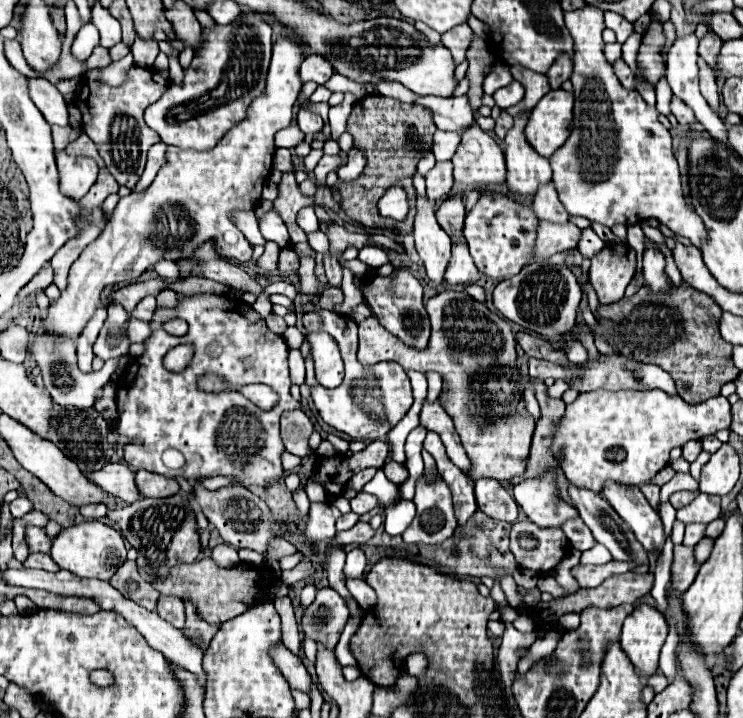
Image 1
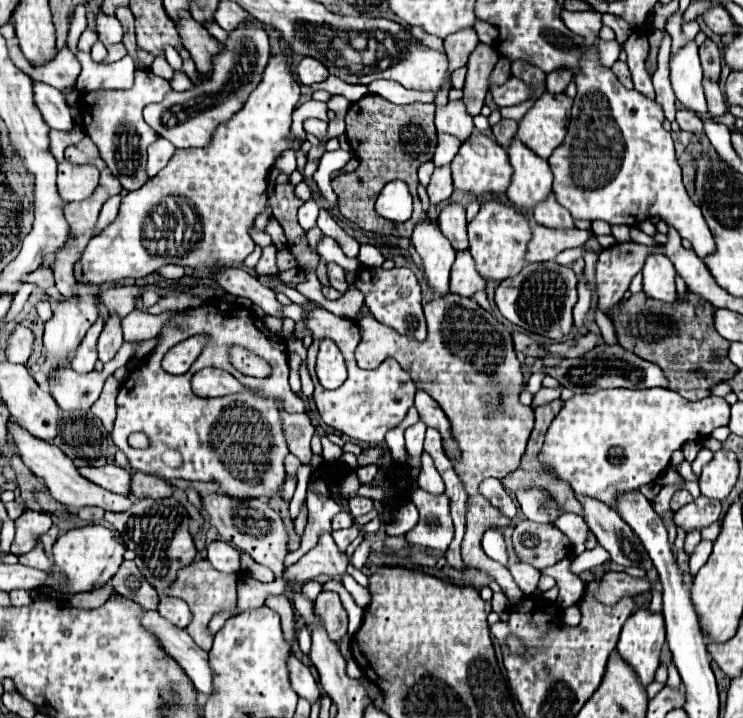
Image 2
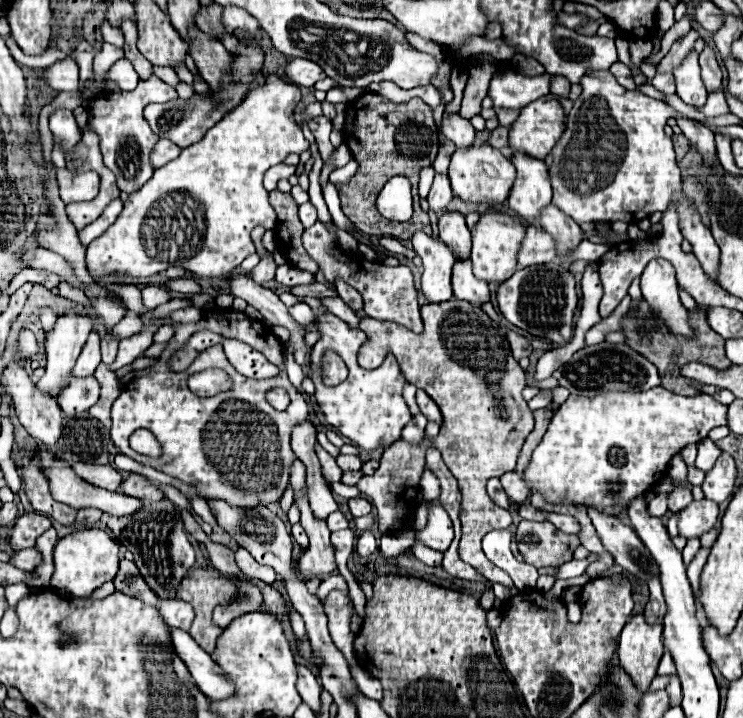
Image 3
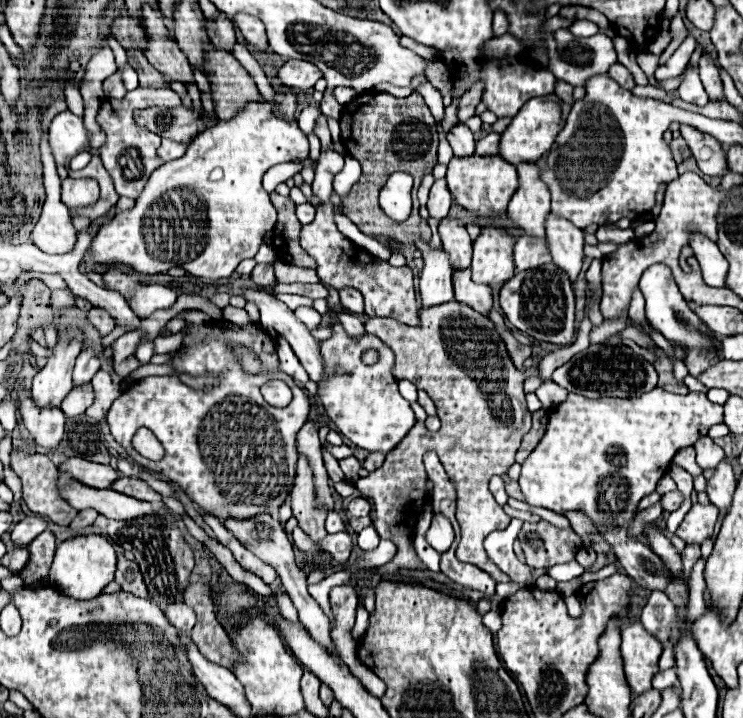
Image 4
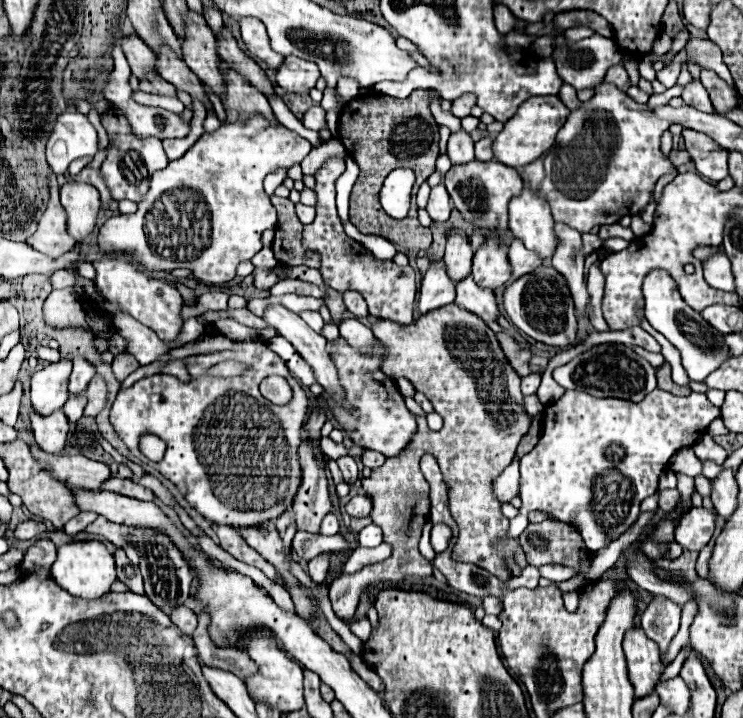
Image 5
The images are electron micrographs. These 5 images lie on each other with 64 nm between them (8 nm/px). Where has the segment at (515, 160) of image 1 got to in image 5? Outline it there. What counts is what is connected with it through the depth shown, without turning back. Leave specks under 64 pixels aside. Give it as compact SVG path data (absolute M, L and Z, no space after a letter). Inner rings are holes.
M528 184L510 200L510 230L530 250L536 250L542 258L552 258L556 238L552 230L552 216L548 200L534 194Z

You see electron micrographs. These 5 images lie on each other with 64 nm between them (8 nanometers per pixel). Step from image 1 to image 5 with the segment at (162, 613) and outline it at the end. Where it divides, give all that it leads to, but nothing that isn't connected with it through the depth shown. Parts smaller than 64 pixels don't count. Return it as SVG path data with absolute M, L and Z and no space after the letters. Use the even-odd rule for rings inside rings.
M176 606L176 608L170 612L170 618L172 618L172 622L174 622L186 636L190 636L190 634L194 632L196 624L198 624L196 614L194 614L192 610L188 610L186 606Z

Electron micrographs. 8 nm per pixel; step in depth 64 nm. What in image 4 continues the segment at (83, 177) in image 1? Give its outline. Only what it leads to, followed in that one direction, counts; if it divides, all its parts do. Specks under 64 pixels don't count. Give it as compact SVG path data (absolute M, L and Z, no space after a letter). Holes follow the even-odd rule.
M64 178L62 180L62 202L68 208L88 206L98 198L98 182L94 178Z

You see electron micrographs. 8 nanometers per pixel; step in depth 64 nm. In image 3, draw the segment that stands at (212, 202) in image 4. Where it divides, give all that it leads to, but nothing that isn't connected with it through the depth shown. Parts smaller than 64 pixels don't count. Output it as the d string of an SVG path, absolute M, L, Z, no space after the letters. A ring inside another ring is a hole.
M274 72L266 74L264 86L256 86L244 102L208 130L198 144L184 148L178 158L158 168L144 188L128 196L116 222L86 246L86 266L90 276L94 280L104 276L140 278L158 274L168 266L180 266L202 278L226 278L248 254L256 252L250 238L252 228L258 224L272 228L276 224L276 214L268 204L268 192L262 186L266 170L280 164L290 152L300 154L310 146L294 122L294 108L298 102L298 86L292 86Z

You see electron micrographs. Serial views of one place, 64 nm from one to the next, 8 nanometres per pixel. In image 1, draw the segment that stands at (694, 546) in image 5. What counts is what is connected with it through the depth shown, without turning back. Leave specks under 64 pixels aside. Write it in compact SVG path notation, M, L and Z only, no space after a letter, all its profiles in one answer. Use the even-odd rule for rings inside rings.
M700 494L694 502L690 502L688 506L682 506L676 512L676 520L684 524L690 524L690 522L710 524L716 518L720 518L720 496L712 496L712 494Z

